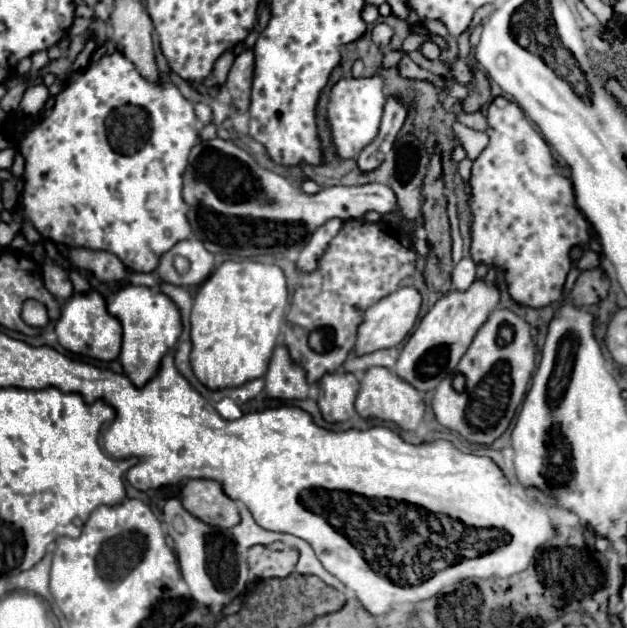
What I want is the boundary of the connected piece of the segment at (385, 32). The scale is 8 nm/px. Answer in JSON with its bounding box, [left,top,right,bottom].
[371,22,393,46]

